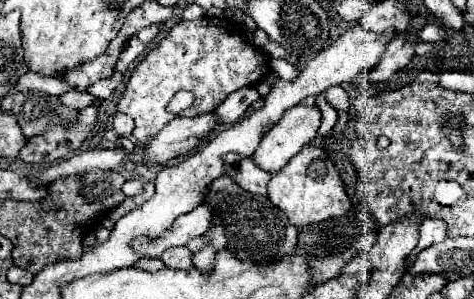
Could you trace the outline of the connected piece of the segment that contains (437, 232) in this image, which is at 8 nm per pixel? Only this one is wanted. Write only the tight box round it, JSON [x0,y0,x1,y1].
[409,217,447,261]

